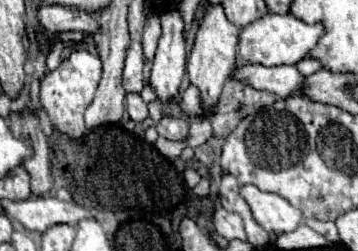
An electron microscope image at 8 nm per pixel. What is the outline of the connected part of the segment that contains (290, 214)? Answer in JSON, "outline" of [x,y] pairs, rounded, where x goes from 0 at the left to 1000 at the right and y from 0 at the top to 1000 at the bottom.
{"outline":[[[682,737],[670,753],[670,777],[698,817],[709,873],[743,920],[771,920],[771,928],[821,920],[849,880],[844,849],[827,825],[816,825],[793,785],[782,785],[771,769],[726,761],[709,737]]]}

